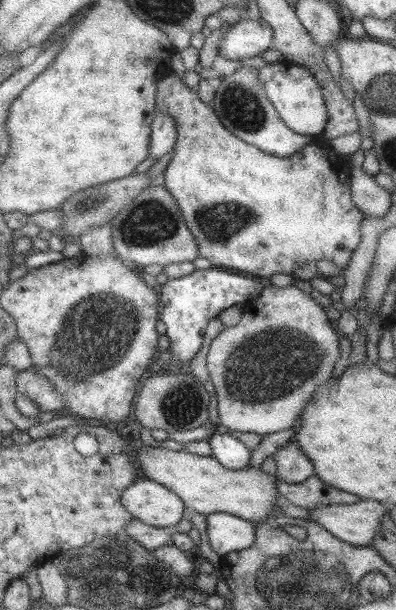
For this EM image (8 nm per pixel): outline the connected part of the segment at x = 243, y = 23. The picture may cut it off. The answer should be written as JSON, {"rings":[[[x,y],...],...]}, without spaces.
{"rings":[[[243,17],[218,39],[217,54],[233,61],[247,61],[270,48],[273,31],[263,19]]]}

